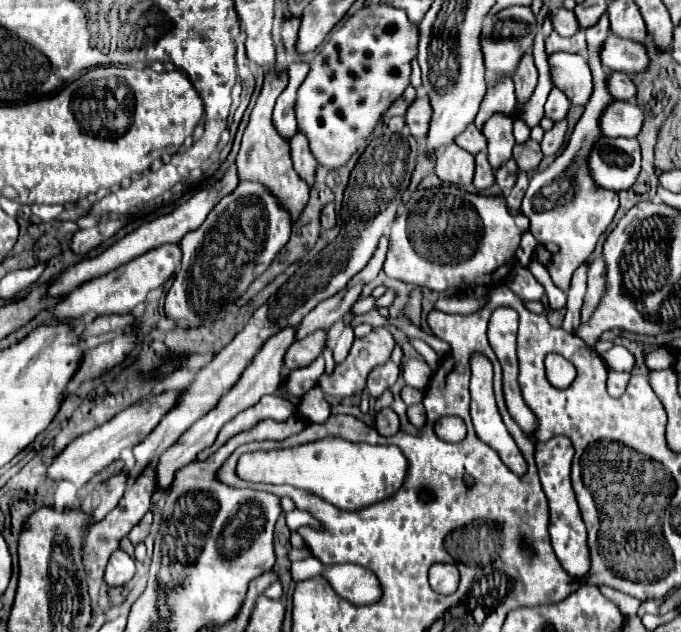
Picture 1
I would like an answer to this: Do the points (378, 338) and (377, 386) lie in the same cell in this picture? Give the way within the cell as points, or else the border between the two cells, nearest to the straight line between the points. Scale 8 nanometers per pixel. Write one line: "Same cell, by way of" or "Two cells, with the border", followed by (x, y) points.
Two cells, with the border (366, 388), (366, 382), (369, 373), (375, 367), (377, 367), (377, 365), (381, 365), (381, 363), (384, 363), (385, 361), (388, 361), (391, 358)

